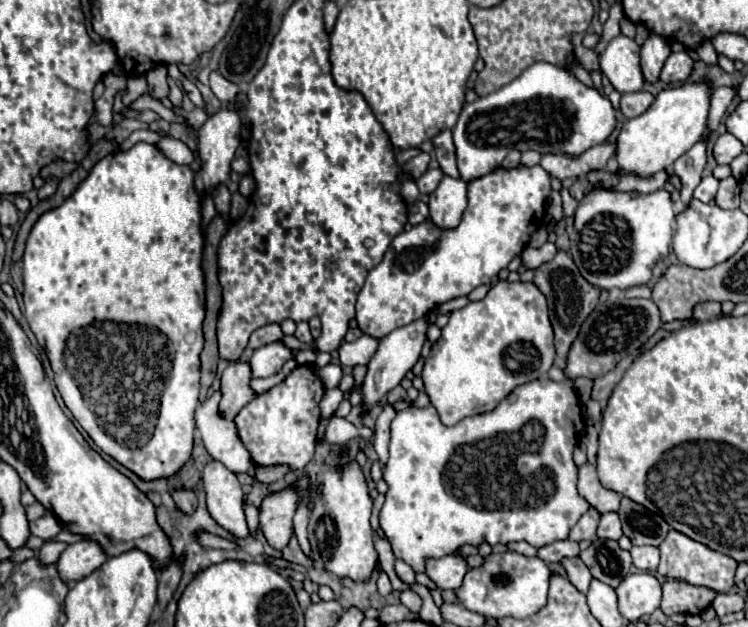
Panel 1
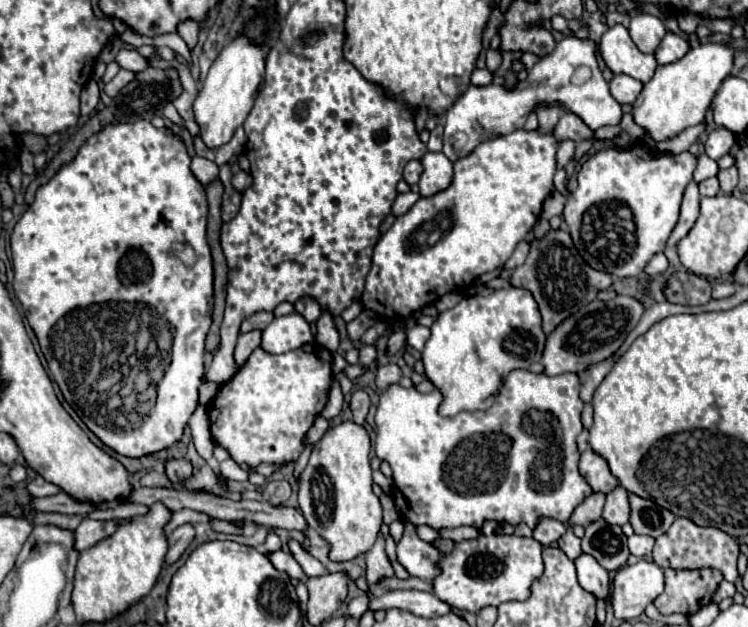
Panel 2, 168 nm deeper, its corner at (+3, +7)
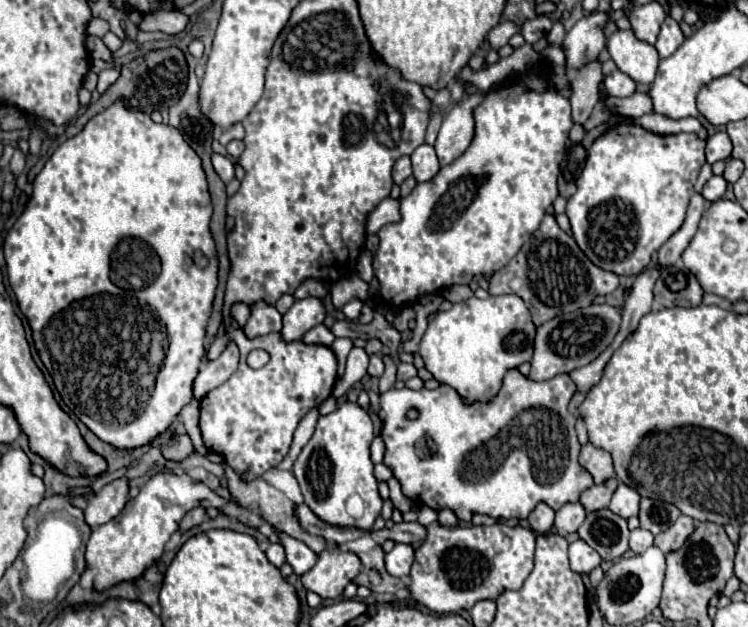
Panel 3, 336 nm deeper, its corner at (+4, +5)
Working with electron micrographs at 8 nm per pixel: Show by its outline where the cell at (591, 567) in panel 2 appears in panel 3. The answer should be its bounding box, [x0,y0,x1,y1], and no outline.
[568,539,602,573]

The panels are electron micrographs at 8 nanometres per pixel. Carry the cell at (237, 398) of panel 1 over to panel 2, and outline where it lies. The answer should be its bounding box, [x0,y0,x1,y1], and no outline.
[235,331,261,367]

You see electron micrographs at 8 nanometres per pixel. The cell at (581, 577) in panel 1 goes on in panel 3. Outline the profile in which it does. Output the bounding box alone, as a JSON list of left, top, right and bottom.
[554,503,586,535]

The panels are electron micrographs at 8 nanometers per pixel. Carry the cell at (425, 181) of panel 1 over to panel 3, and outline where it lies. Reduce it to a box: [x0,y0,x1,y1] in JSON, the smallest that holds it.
[392,157,412,183]

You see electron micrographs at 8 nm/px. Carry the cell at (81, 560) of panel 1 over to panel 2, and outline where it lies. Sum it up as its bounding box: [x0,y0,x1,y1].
[75,519,117,553]

